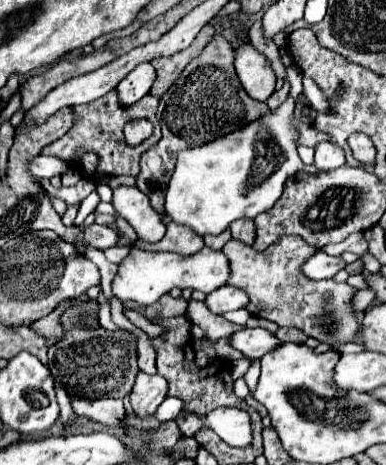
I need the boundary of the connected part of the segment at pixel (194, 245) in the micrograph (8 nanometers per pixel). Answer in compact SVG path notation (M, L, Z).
M168 223L168 231L166 231L166 237L162 239L162 245L148 247L148 243L138 243L138 241L134 245L140 249L148 249L148 251L172 251L172 253L180 253L180 255L198 253L205 246L204 239L200 235L190 231L188 227L180 227L176 223Z

